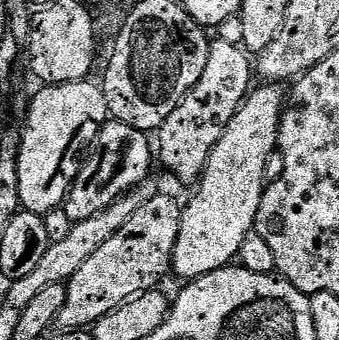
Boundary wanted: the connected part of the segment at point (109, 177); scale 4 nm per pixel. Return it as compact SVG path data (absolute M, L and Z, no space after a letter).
M110 119L102 124L91 151L84 157L81 172L73 179L71 190L65 195L64 209L73 224L87 218L95 218L119 197L127 195L146 183L149 176L149 163L155 160L151 140L144 132L127 126L123 122Z

